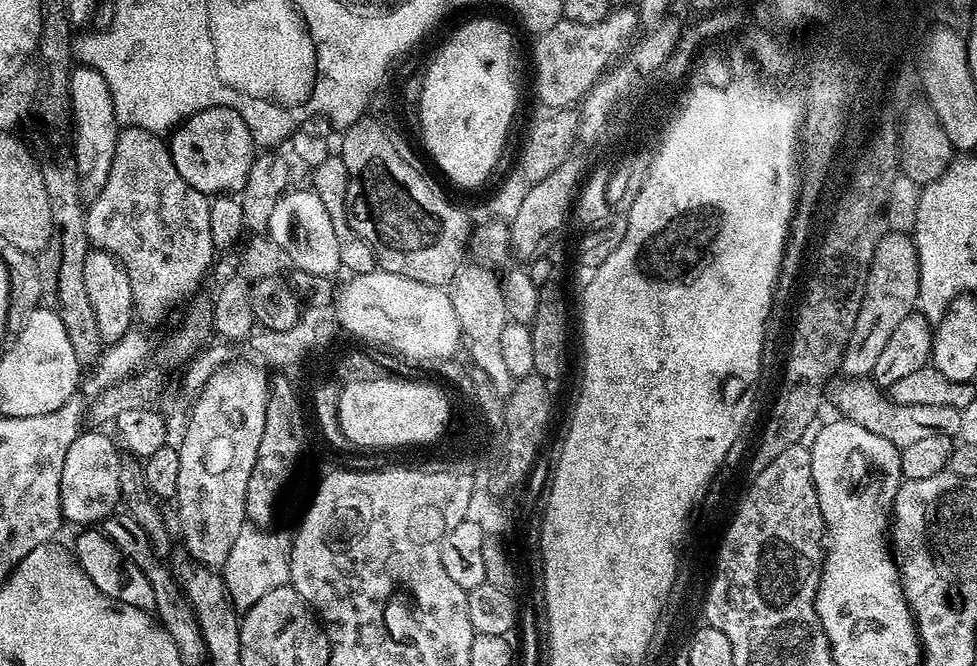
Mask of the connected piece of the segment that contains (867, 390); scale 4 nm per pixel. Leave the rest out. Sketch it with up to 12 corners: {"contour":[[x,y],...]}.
{"contour":[[868,378],[834,394],[845,420],[895,448],[960,435],[960,410],[900,405]]}

